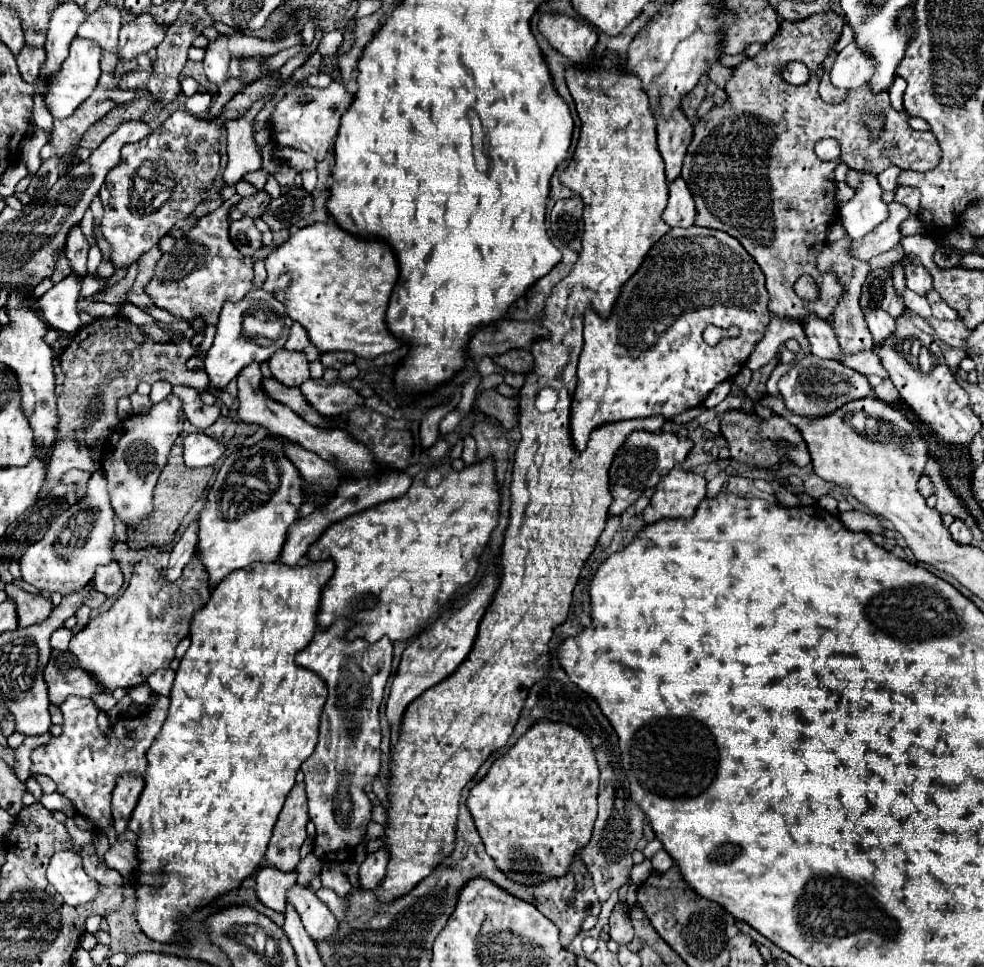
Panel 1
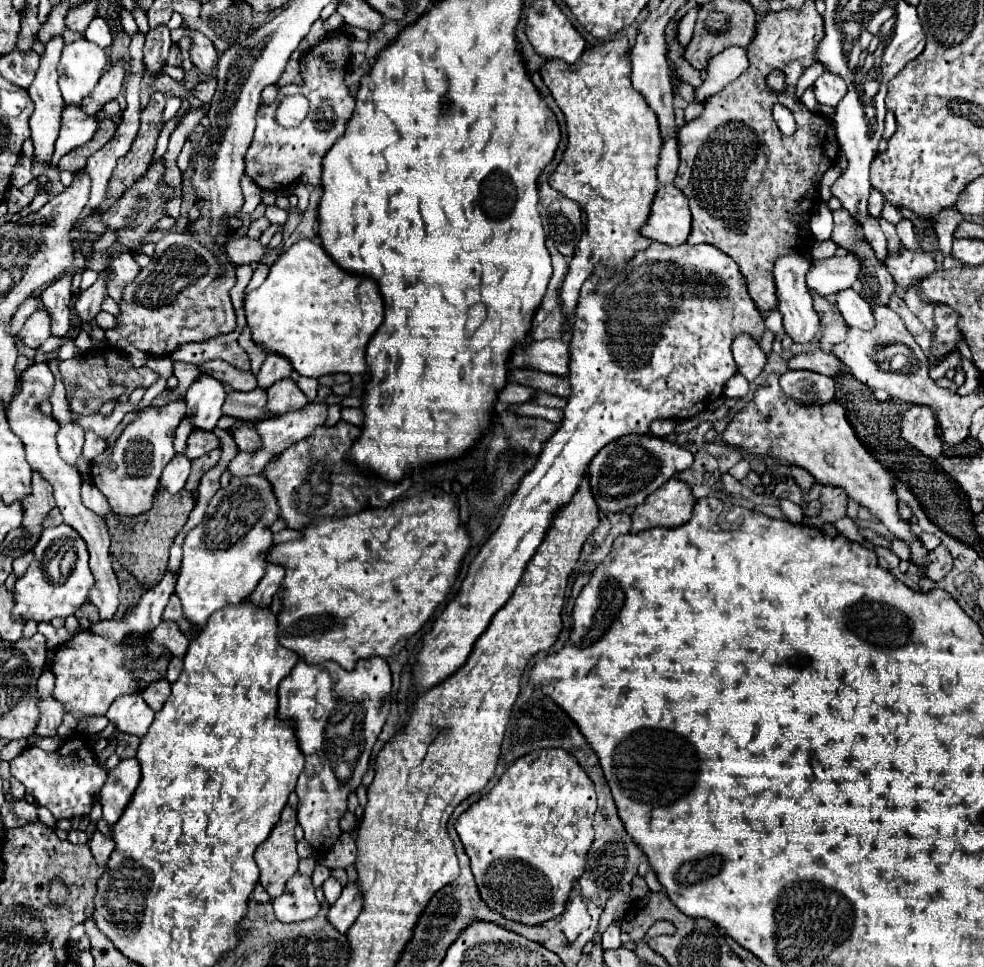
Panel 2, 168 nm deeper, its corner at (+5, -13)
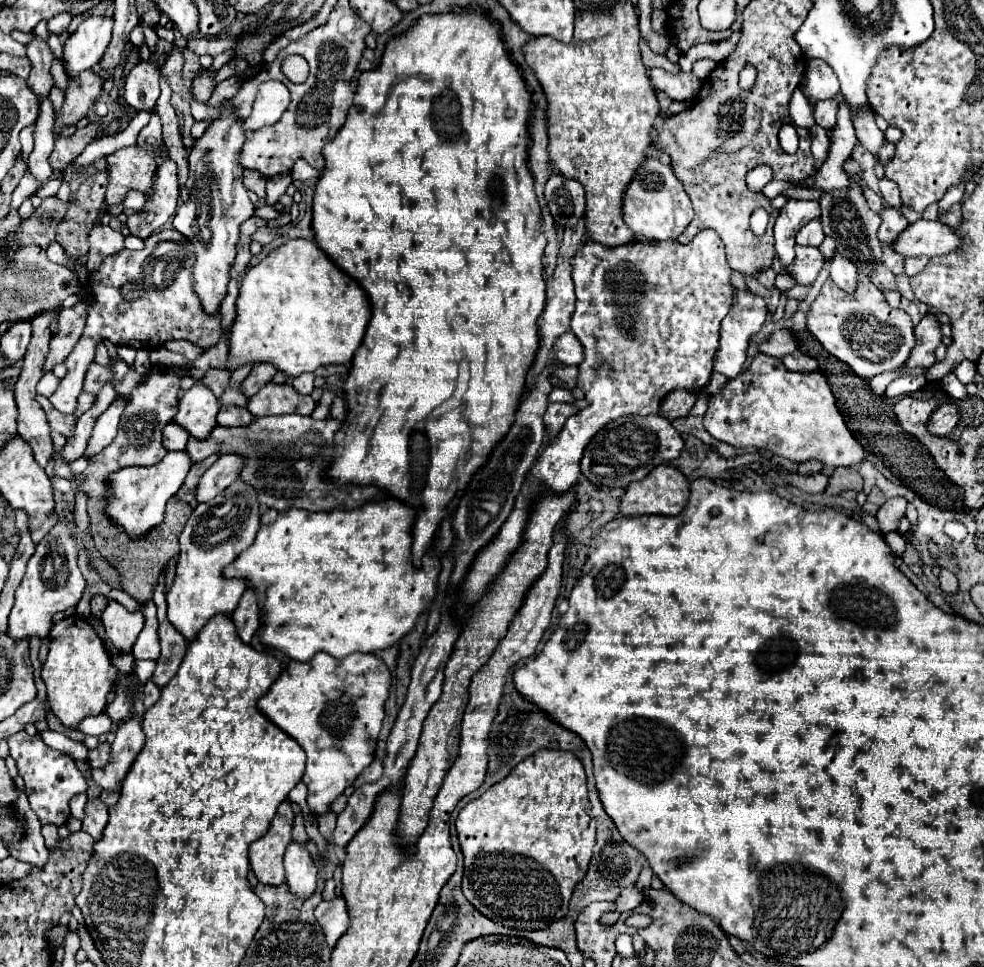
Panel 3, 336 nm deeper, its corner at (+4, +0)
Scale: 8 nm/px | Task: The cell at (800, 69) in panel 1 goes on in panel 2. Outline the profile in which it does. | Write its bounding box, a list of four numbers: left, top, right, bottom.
[766,70,786,92]

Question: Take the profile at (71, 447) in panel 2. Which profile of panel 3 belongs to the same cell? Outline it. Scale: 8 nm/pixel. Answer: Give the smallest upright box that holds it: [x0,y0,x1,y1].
[49,229,221,415]

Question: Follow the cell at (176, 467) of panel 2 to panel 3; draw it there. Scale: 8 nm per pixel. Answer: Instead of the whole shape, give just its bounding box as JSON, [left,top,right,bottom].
[105,453,191,539]

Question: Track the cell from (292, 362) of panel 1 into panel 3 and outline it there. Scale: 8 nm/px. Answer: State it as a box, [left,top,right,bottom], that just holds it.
[247,383,315,417]

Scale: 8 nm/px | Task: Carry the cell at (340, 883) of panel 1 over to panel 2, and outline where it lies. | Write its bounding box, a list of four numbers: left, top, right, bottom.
[322,878,342,904]

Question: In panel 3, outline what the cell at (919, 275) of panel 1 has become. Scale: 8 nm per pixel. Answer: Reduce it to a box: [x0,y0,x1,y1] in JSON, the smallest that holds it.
[879,205,909,245]

